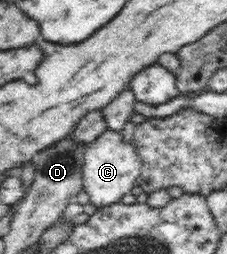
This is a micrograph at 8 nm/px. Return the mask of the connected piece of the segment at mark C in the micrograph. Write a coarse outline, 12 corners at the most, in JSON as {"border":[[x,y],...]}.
{"border":[[108,129],[83,156],[83,190],[97,209],[136,186],[142,160]]}

